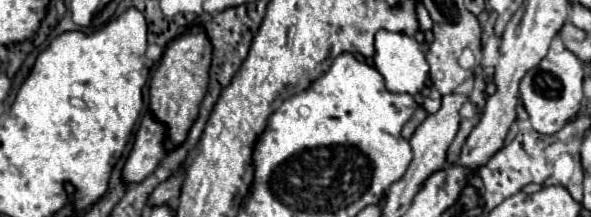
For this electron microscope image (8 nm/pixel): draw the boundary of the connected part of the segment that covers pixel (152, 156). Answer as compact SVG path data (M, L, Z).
M145 114L141 126L135 133L133 148L127 156L127 162L121 172L123 184L139 184L147 176L155 172L163 156L167 154L165 148L165 126L157 122L151 114Z

